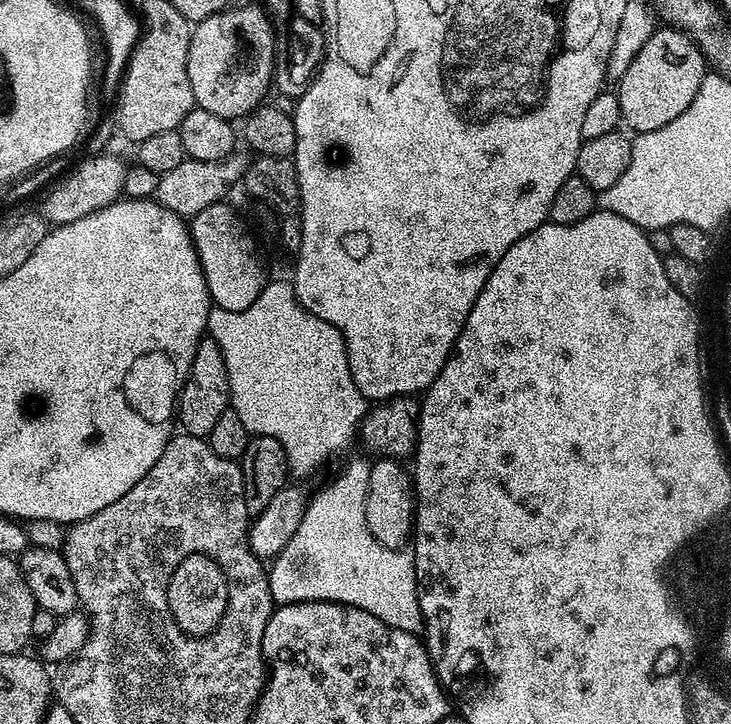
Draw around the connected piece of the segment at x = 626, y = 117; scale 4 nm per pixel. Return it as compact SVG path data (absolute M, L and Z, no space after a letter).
M671 26L657 27L656 33L638 50L634 62L626 69L626 74L618 82L620 114L625 125L629 124L633 133L639 134L658 130L666 122L674 122L698 94L706 75L706 61L700 48L688 33Z

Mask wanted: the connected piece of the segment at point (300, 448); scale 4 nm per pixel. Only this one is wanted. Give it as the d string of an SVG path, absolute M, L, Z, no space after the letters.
M287 279L276 280L265 283L264 289L258 294L258 298L254 298L254 302L250 302L250 306L246 306L246 310L222 310L213 307L208 313L207 335L218 346L218 350L222 352L222 358L225 359L226 374L229 375L229 398L231 411L238 414L238 418L242 418L242 426L246 426L246 430L252 436L272 436L278 442L282 442L282 450L286 450L286 458L288 459L289 473L294 477L308 476L315 468L320 468L335 452L340 452L353 439L358 436L360 421L364 419L369 411L369 401L364 399L362 393L358 390L358 386L354 386L354 374L350 374L350 362L346 354L346 342L342 338L342 334L334 326L330 326L330 322L326 322L322 318L318 318L314 314L310 314L296 300L296 291L293 290L291 283Z

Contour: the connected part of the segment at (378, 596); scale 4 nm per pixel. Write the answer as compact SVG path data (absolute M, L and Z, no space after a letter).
M367 459L365 461L352 460L341 470L340 477L337 480L330 481L317 496L313 495L309 499L306 510L304 511L304 517L294 534L294 538L290 538L288 545L280 551L275 560L271 561L270 567L267 569L270 594L277 605L293 604L294 602L302 602L303 600L329 600L335 604L349 604L350 606L361 608L370 614L374 614L374 618L382 618L382 622L386 622L386 626L394 626L398 630L406 630L413 634L420 634L424 630L424 615L420 609L420 594L416 586L416 563L414 562L412 553L408 550L397 550L382 546L373 538L370 530L366 526L366 490L370 482L371 469L371 463Z

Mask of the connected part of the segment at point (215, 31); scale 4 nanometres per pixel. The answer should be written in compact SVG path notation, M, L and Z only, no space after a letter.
M232 11L218 12L192 28L186 74L190 74L190 90L194 90L195 107L210 110L210 114L218 114L218 118L236 122L265 103L264 95L269 88L267 83L264 85L252 80L250 73L239 72L240 60L258 59L260 52L256 48L275 49L276 38L268 26L244 28L251 22L251 14Z

